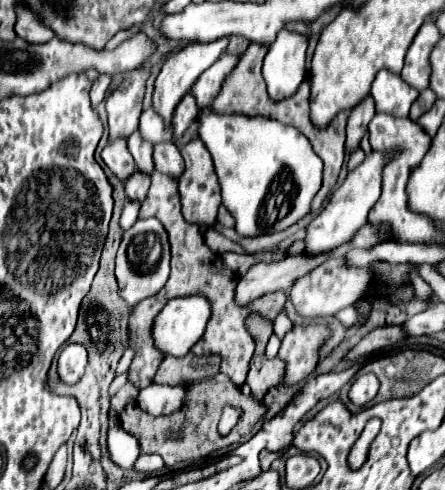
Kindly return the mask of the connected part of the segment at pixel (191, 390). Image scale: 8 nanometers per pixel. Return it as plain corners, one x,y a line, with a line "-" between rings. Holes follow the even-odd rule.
218,373
216,377
212,379
206,379
206,381
198,381
198,383
192,383
188,385
188,399
186,399
186,405
184,405
184,417
182,417
182,411
170,415
170,417
150,417
148,413
144,413
142,409
134,409
134,403
126,405
126,409
120,413
120,423
122,427
132,433
138,441
140,441
140,451
142,453
158,453
166,467
174,467
178,463
202,463
212,451
220,449
220,447
228,447
232,443
238,443
244,435
248,435
254,427
254,423
264,415
264,405
256,403
252,397
246,397
226,375
-
226,405
232,405
232,407
238,407
242,409
242,415
236,423
236,427
228,433
228,435
220,435
218,433
218,421
220,421
220,415
224,411

